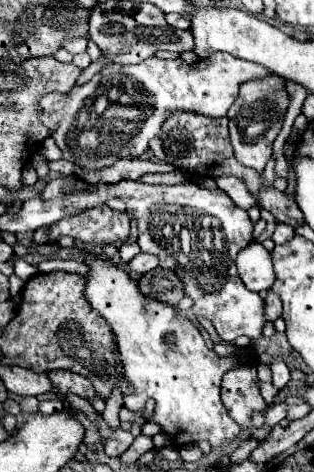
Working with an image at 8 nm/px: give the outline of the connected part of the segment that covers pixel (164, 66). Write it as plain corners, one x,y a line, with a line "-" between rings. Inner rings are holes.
213,54
193,66
181,58
147,58
135,66
111,64
81,88
73,86
67,94
43,96
39,100
41,122
51,130
51,138
65,160
81,168
99,170
121,158
141,156
149,148
149,140
161,132
169,110
195,110
211,118
225,116
239,94
239,86
267,74
275,72
231,54
-
105,110
111,116
105,116

